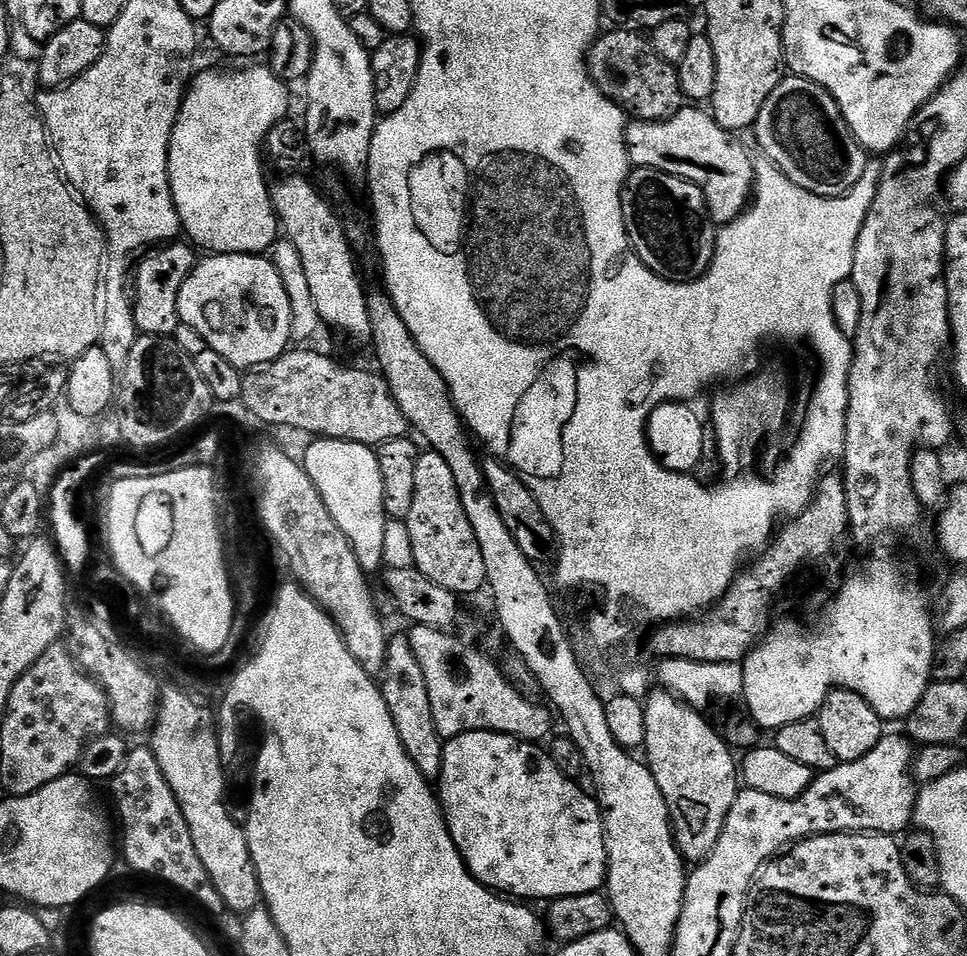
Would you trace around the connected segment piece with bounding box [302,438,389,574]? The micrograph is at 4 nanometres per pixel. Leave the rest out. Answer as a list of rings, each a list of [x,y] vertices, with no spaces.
[[[316,438],[311,442],[313,444],[302,455],[308,477],[314,482],[322,502],[326,502],[326,510],[330,510],[338,530],[352,543],[365,573],[379,573],[384,564],[383,543],[389,517],[384,515],[382,470],[378,470],[375,451],[367,444],[351,444],[345,440]]]

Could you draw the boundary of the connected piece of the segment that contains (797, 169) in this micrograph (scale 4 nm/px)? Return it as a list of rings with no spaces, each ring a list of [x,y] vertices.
[[[785,75],[774,86],[754,125],[754,143],[798,186],[819,196],[840,196],[862,178],[870,156],[854,138],[838,102],[818,82]]]

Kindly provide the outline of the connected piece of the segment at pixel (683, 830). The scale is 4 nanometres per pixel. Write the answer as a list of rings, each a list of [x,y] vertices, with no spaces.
[[[656,690],[649,691],[646,699],[643,701],[646,734],[644,735],[642,752],[645,752],[643,755],[646,757],[648,769],[654,774],[654,782],[658,782],[658,790],[662,790],[662,798],[666,798],[666,806],[672,819],[672,833],[676,835],[676,845],[680,847],[681,856],[684,857],[685,861],[699,862],[705,860],[712,853],[712,848],[716,845],[718,838],[722,834],[724,819],[728,817],[736,801],[736,793],[738,791],[738,760],[737,757],[732,757],[734,752],[728,741],[720,732],[716,733],[715,730],[712,729],[712,724],[704,717],[705,713],[703,711],[692,708],[667,690],[659,691],[660,692],[656,692]]]

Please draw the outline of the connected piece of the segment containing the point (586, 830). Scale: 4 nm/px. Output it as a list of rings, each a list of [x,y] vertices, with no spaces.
[[[467,732],[447,741],[442,758],[442,774],[438,781],[438,799],[444,820],[450,830],[450,838],[454,842],[454,846],[458,846],[460,856],[464,859],[464,865],[468,867],[469,874],[485,888],[490,888],[493,892],[503,894],[508,898],[519,898],[524,902],[533,902],[532,900],[551,902],[560,900],[564,896],[601,891],[608,879],[608,855],[604,845],[604,815],[600,813],[600,806],[596,803],[595,795],[589,794],[587,791],[584,793],[576,783],[575,779],[564,776],[562,770],[558,770],[558,766],[554,766],[554,762],[548,757],[548,753],[543,747],[520,740],[516,736],[507,736],[501,732]]]

